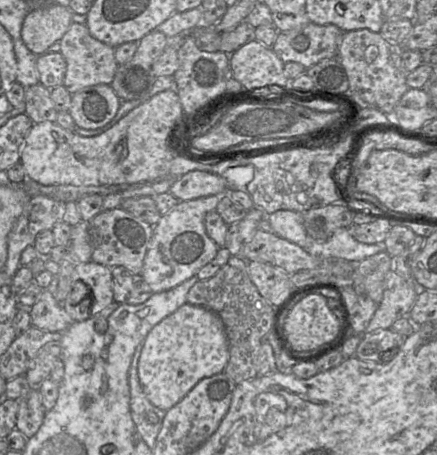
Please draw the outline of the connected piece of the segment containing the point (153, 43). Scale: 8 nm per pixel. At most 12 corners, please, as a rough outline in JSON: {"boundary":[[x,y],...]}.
{"boundary":[[153,30],[118,65],[110,86],[139,99],[156,80],[152,64],[170,39]]}

